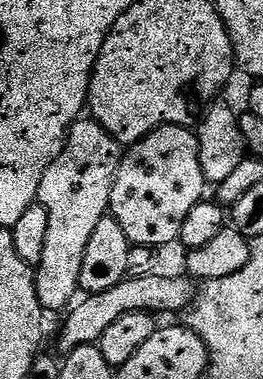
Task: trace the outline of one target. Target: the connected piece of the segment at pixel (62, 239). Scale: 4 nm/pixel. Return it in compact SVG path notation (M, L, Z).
M81 117L68 130L61 149L56 154L56 160L46 169L42 177L38 201L50 217L50 226L46 229L46 245L42 248L42 261L35 264L34 274L38 301L45 312L60 310L63 312L77 298L80 291L82 257L86 257L86 245L90 245L90 237L94 234L98 221L102 221L109 214L108 202L114 189L121 158L122 144L113 135L106 133L106 129L102 129L102 125L98 125L95 119Z

